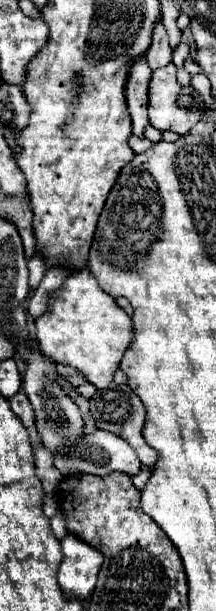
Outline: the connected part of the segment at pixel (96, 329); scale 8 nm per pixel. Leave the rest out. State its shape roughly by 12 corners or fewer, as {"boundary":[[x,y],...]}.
{"boundary":[[88,268],[50,296],[40,350],[108,388],[130,316]]}

